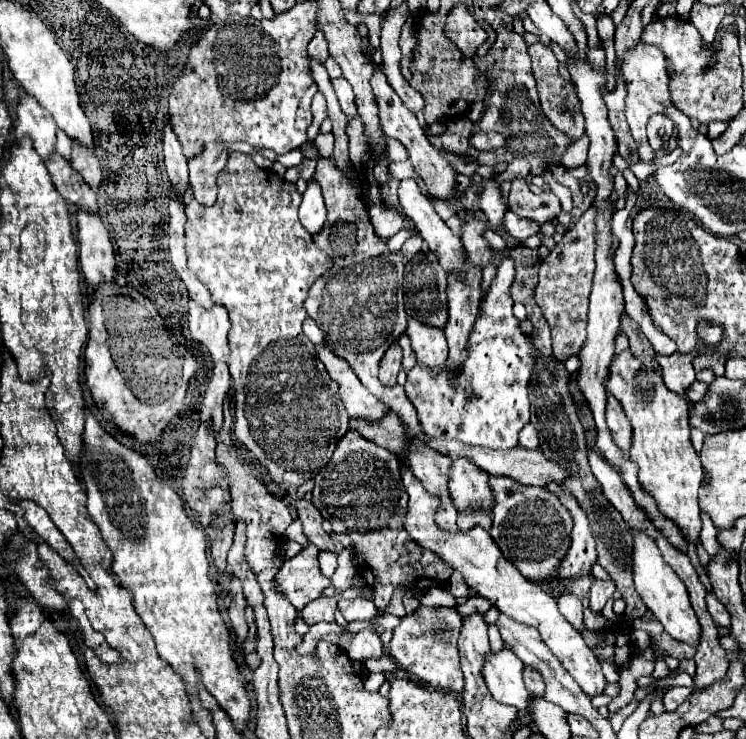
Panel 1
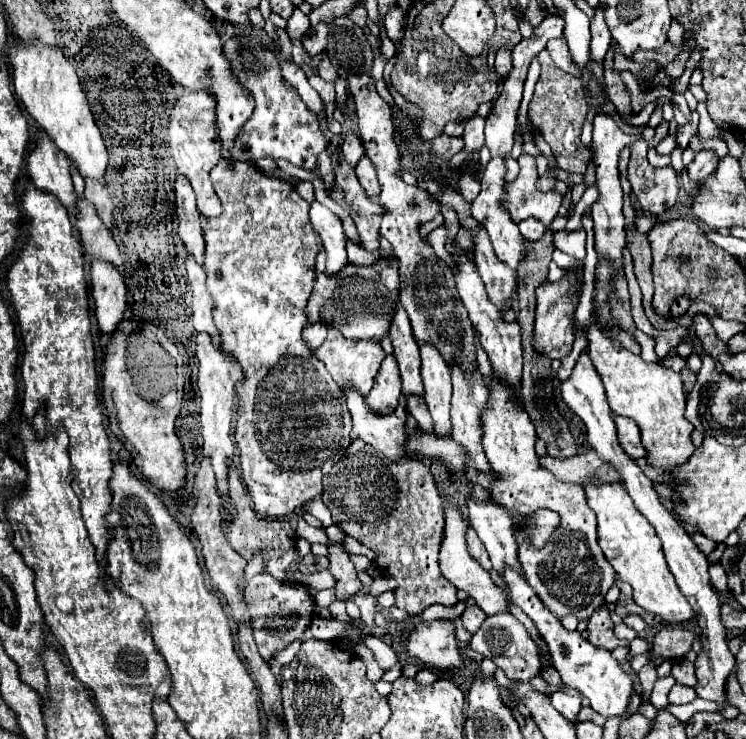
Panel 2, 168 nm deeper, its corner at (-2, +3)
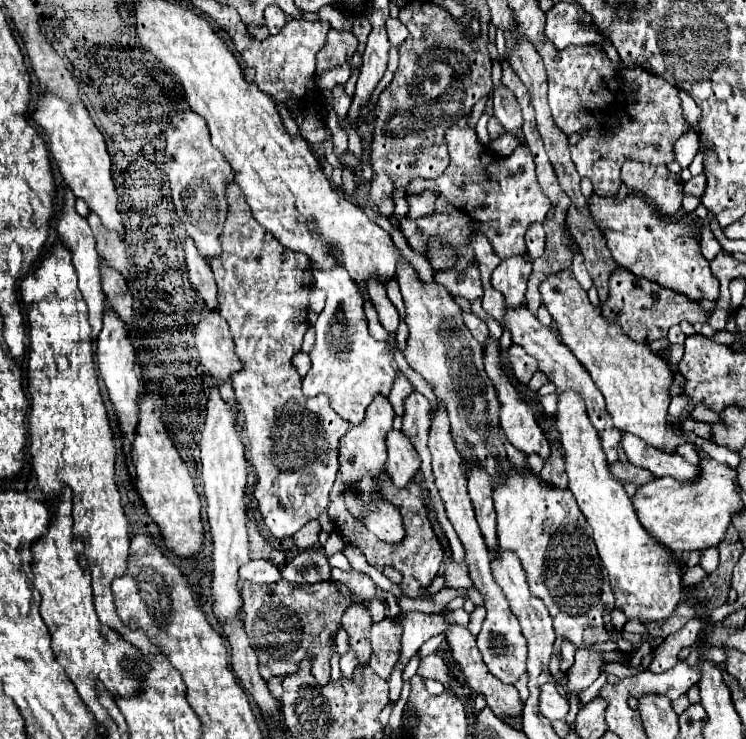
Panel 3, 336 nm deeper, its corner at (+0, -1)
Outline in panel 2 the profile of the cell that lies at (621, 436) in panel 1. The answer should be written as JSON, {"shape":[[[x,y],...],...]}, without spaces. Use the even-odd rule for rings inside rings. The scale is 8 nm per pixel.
{"shape":[[[616,416],[614,422],[618,428],[620,446],[626,450],[626,454],[632,458],[644,458],[644,446],[640,442],[640,430],[638,430],[636,422],[632,422],[632,418],[624,418],[624,416]]]}

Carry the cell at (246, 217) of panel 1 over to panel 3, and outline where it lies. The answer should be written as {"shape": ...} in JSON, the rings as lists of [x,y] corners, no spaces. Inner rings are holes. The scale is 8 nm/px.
{"shape":[[[236,184],[228,186],[226,198],[230,210],[222,234],[222,256],[214,258],[210,266],[218,284],[220,314],[230,326],[236,356],[244,366],[242,372],[232,376],[232,384],[236,390],[236,400],[244,410],[244,426],[250,438],[250,464],[258,476],[254,496],[268,530],[278,540],[284,540],[296,534],[306,522],[316,520],[322,512],[326,512],[330,490],[338,474],[338,442],[348,432],[350,424],[332,410],[330,400],[324,394],[316,398],[294,394],[302,392],[302,378],[292,366],[292,356],[300,350],[302,338],[308,330],[308,298],[312,290],[312,270],[308,258],[286,250],[268,230],[262,230],[262,226],[250,214],[244,194]]]}

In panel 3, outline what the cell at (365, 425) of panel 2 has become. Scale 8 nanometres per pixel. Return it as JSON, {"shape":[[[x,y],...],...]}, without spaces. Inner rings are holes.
{"shape":[[[390,430],[386,436],[388,446],[388,462],[386,472],[392,478],[394,486],[404,488],[408,482],[412,482],[420,470],[420,458],[414,446],[410,446],[410,440],[398,432]]]}

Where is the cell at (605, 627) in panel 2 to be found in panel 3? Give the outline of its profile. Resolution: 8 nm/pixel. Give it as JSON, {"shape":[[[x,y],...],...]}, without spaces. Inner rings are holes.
{"shape":[[[578,650],[576,662],[572,670],[568,672],[568,686],[566,690],[574,696],[578,696],[582,690],[586,690],[598,676],[600,676],[602,658],[594,650]]]}

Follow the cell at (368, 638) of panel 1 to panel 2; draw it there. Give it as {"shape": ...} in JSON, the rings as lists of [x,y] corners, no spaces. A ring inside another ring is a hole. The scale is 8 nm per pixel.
{"shape":[[[370,594],[368,596],[360,596],[360,598],[354,598],[354,602],[356,602],[356,606],[362,612],[364,628],[368,632],[372,632],[374,630],[374,614],[376,614],[376,600],[374,600],[374,596],[370,596]]]}

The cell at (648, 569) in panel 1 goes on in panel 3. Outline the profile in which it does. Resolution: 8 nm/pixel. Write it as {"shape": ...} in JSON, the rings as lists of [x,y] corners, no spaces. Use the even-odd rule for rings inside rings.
{"shape":[[[572,390],[560,392],[554,418],[556,430],[560,434],[560,446],[564,450],[568,488],[572,490],[582,514],[594,530],[592,538],[598,548],[598,556],[610,574],[616,608],[622,610],[628,620],[640,618],[646,622],[656,622],[668,618],[682,598],[680,574],[678,564],[674,562],[674,554],[668,554],[668,550],[650,538],[650,534],[640,524],[622,484],[610,474],[606,456],[598,442],[598,432],[586,414],[584,398]]]}

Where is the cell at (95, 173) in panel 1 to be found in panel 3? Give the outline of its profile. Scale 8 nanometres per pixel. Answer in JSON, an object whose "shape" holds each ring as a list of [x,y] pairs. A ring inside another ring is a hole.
{"shape":[[[90,212],[88,216],[88,224],[96,236],[100,258],[128,280],[128,254],[122,238],[116,232],[108,232],[106,228],[102,228],[102,222],[98,216],[94,216],[94,212]]]}

